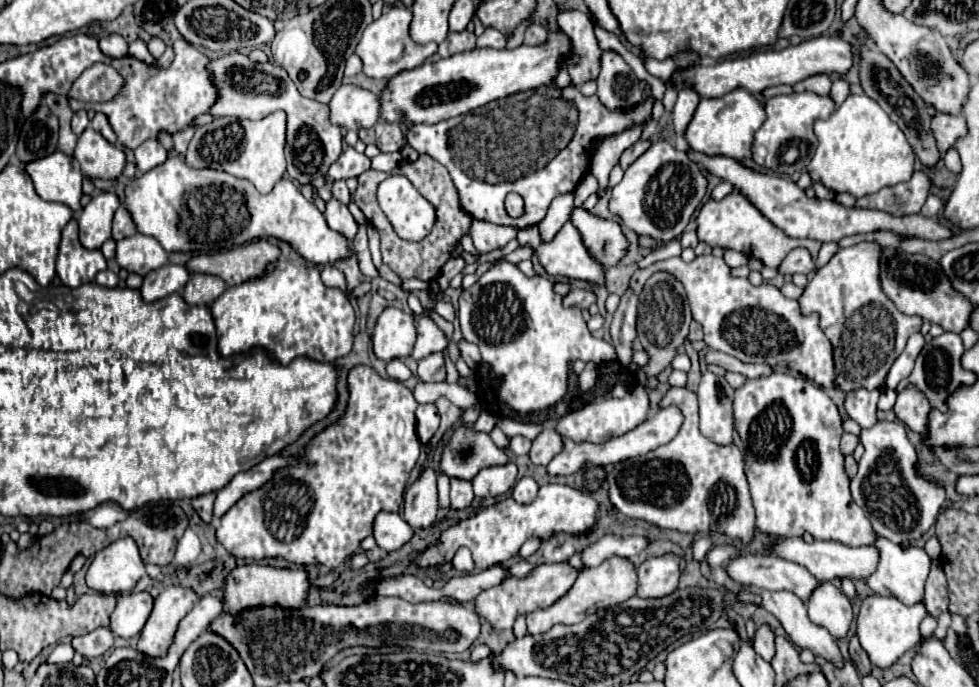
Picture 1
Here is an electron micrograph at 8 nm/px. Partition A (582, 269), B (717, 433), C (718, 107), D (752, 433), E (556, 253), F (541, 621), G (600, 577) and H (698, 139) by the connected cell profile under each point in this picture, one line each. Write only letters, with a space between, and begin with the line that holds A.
A E
B
C H
D
F G

